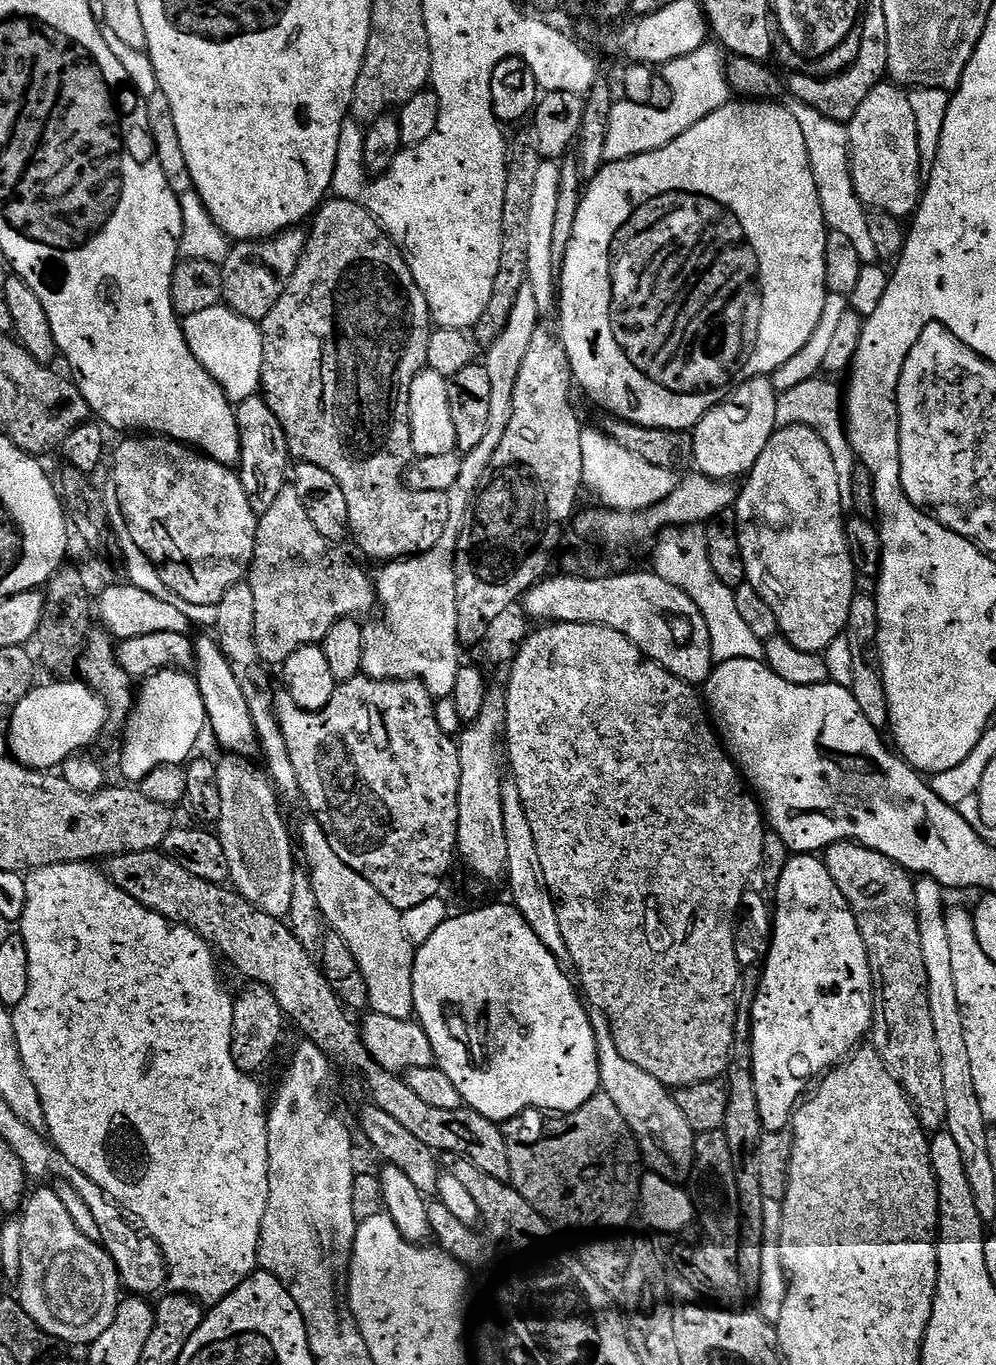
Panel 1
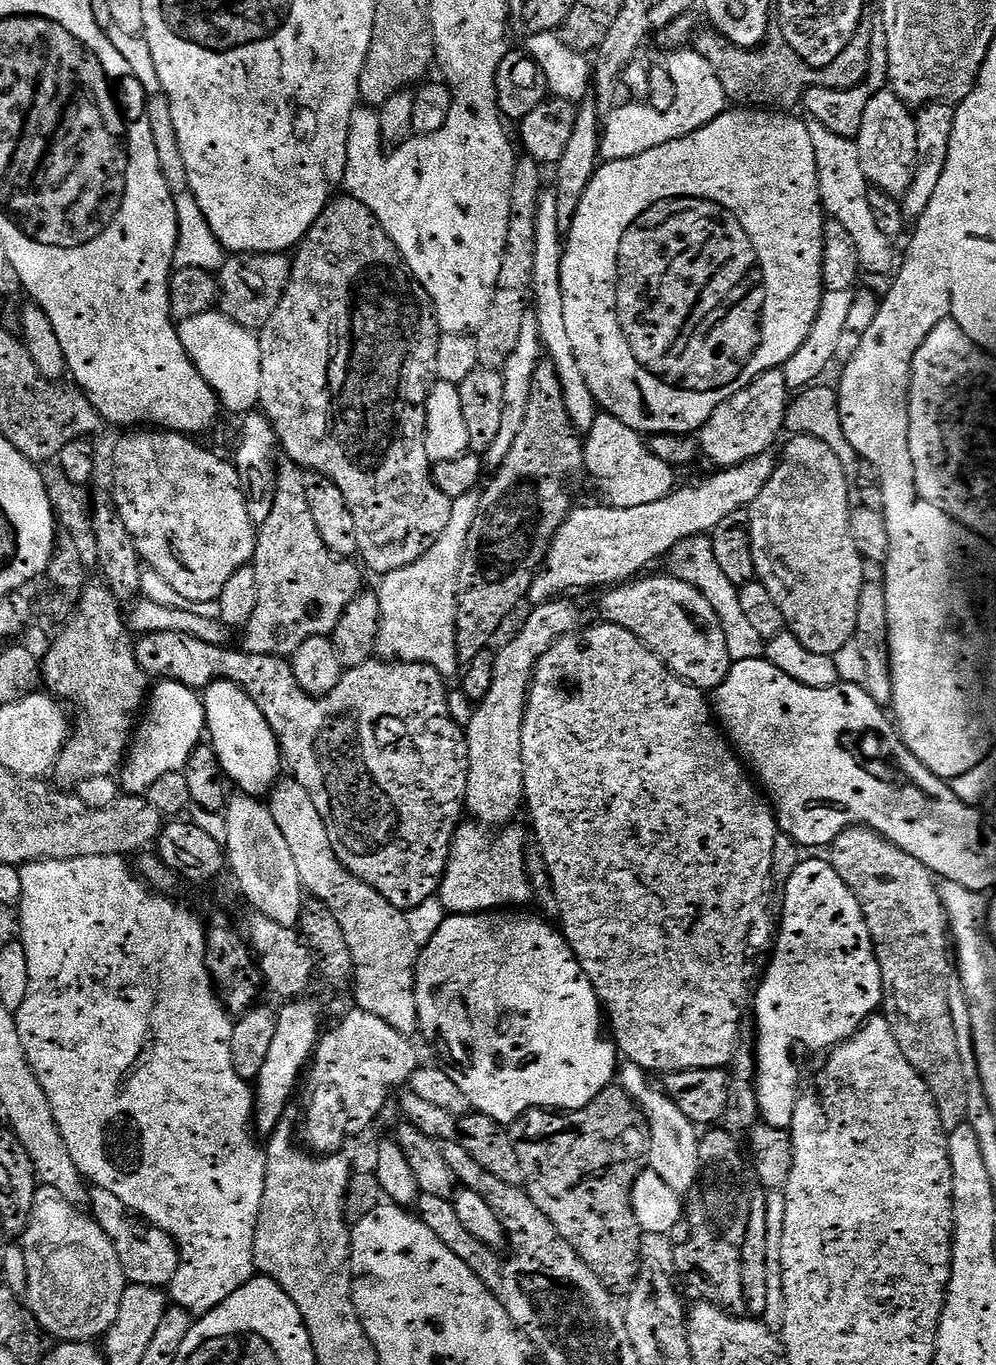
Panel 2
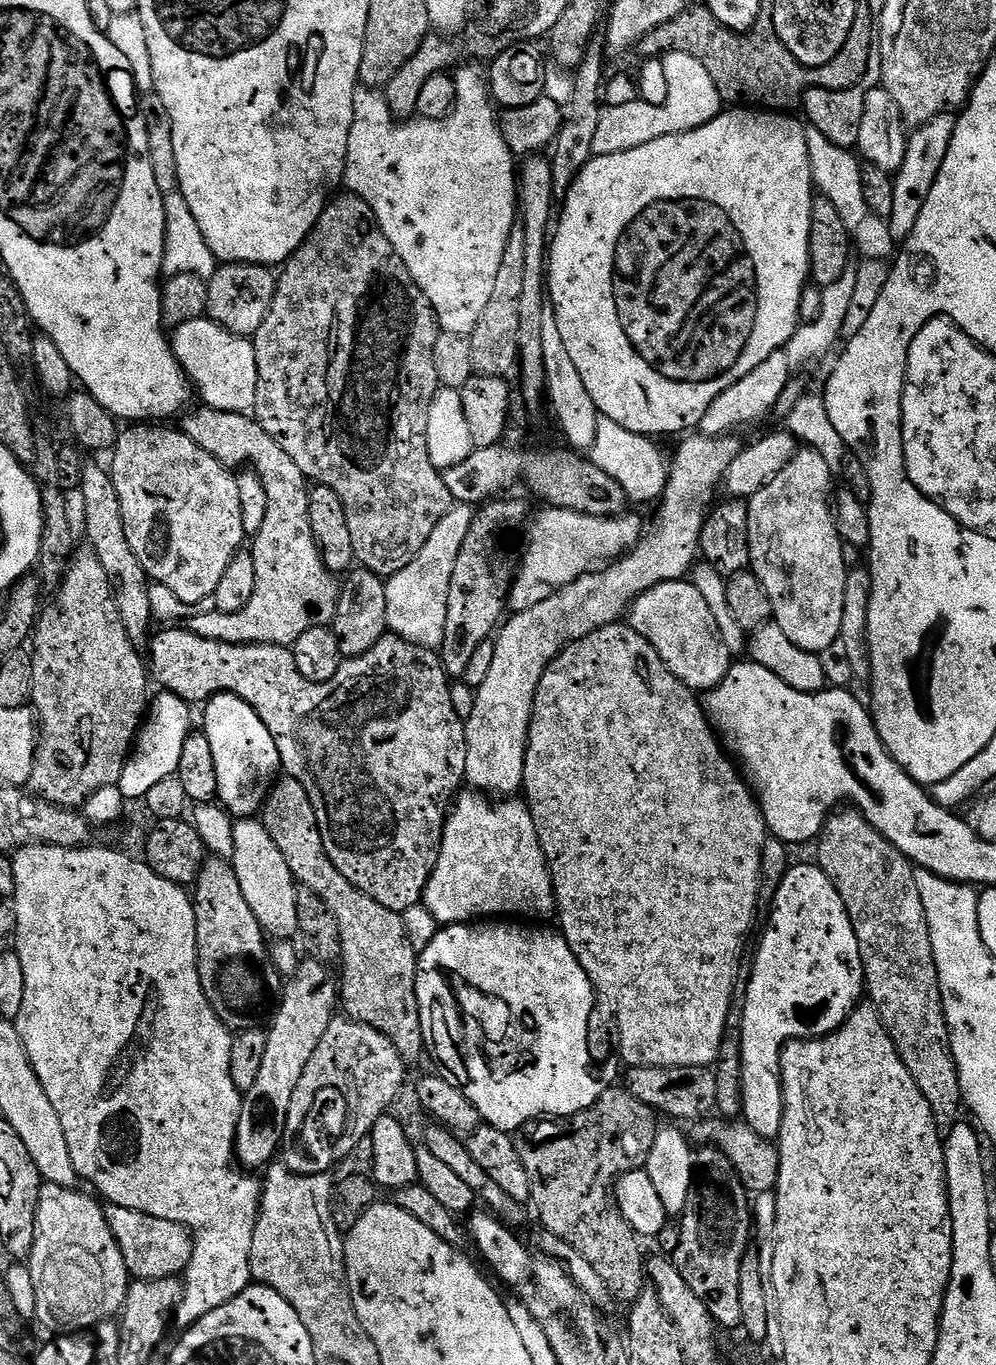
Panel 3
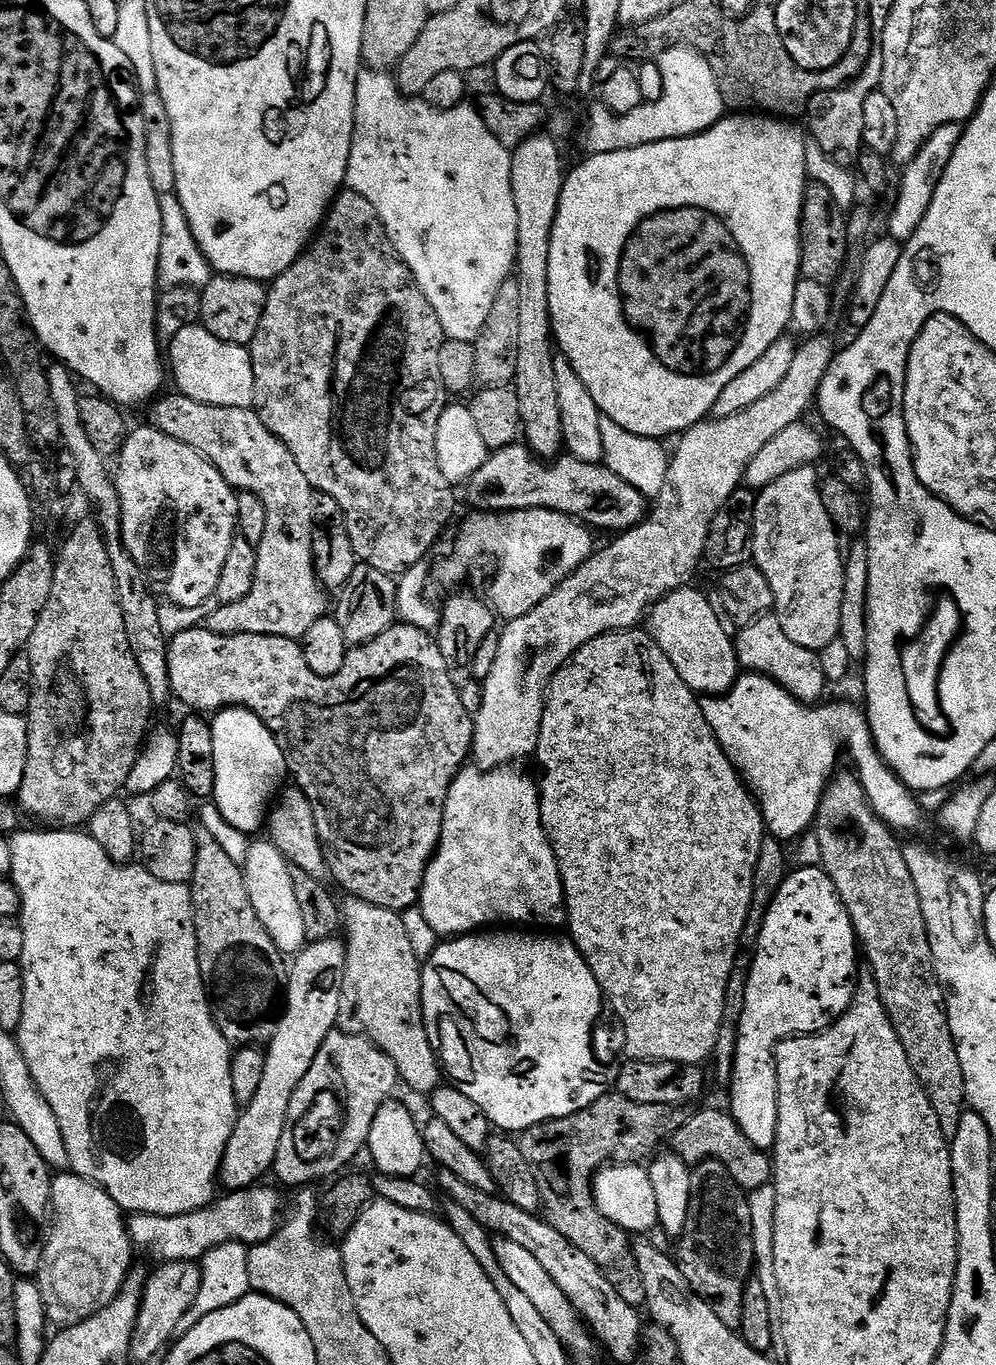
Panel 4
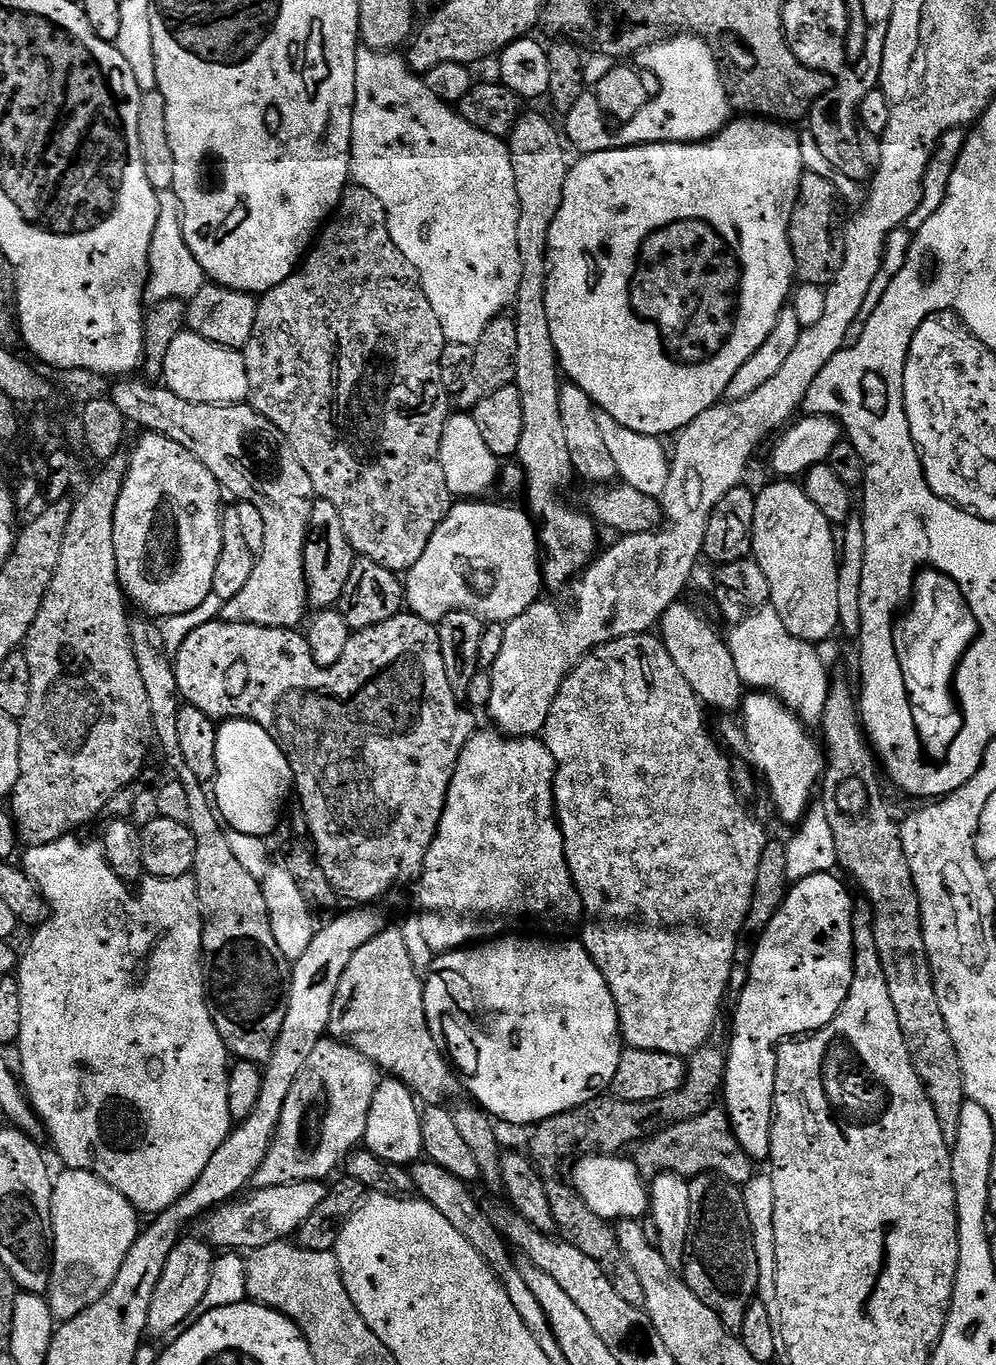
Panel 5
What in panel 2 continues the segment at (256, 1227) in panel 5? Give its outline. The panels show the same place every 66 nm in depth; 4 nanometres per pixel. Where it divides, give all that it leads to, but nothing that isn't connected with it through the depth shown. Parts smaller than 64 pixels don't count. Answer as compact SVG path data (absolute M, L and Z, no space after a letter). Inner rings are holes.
M93 1187L90 1191L90 1202L91 1215L98 1222L98 1226L102 1226L106 1238L110 1238L114 1254L118 1254L118 1262L122 1262L125 1281L138 1286L167 1289L180 1261L180 1251L176 1249L172 1238L162 1229L155 1228L147 1220L133 1214L126 1205L118 1202L118 1198L114 1198L114 1194L110 1194L110 1190Z

